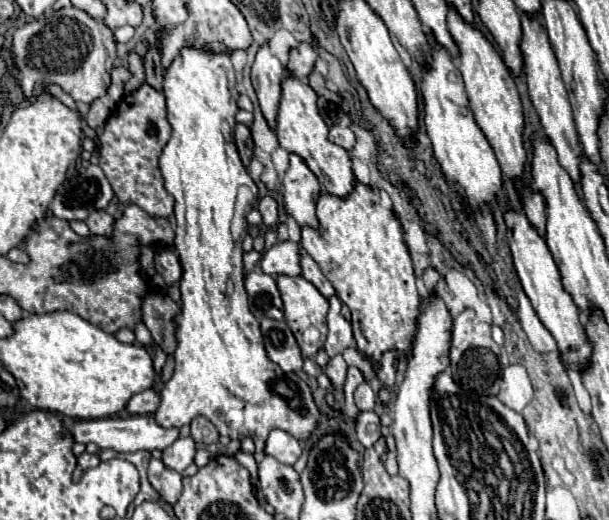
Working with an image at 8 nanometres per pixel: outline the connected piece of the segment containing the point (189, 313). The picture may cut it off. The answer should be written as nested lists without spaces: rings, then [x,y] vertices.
[[[209,46],[181,48],[181,52],[175,56],[165,72],[163,92],[167,98],[167,120],[173,132],[159,158],[159,168],[165,178],[165,190],[175,198],[175,250],[183,264],[183,278],[179,282],[181,314],[177,318],[179,346],[175,350],[175,372],[159,392],[161,402],[155,412],[155,420],[163,428],[181,428],[183,424],[189,424],[195,416],[205,416],[219,428],[223,436],[253,436],[256,452],[264,451],[265,436],[273,428],[281,428],[293,434],[297,440],[303,440],[317,426],[319,410],[313,402],[309,386],[297,374],[287,374],[279,370],[279,366],[275,366],[267,358],[259,320],[251,314],[247,304],[241,242],[233,242],[231,238],[231,218],[237,190],[241,184],[249,184],[251,188],[255,184],[245,172],[233,140],[227,140],[223,134],[223,124],[227,124],[233,132],[235,114],[239,110],[237,74],[233,70],[229,54],[213,52]]]

